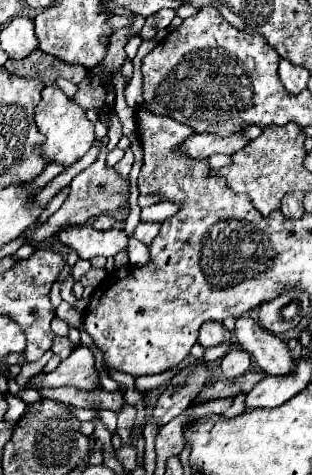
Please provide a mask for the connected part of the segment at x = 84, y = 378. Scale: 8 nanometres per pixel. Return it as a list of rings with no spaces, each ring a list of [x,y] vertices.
[[[79,344],[71,352],[71,356],[67,360],[61,360],[61,364],[53,372],[39,374],[27,384],[27,388],[35,388],[35,386],[51,386],[51,388],[75,386],[81,390],[101,388],[93,352],[87,346]]]

